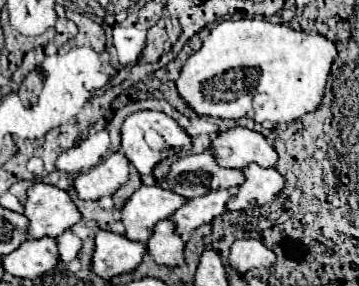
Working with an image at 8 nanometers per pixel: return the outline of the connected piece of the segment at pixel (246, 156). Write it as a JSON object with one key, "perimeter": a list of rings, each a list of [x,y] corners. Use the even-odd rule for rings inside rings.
{"perimeter":[[[246,127],[220,133],[214,139],[210,151],[216,155],[216,161],[222,167],[232,169],[244,169],[250,163],[258,163],[260,167],[274,167],[278,161],[278,153],[266,141],[266,137]]]}

